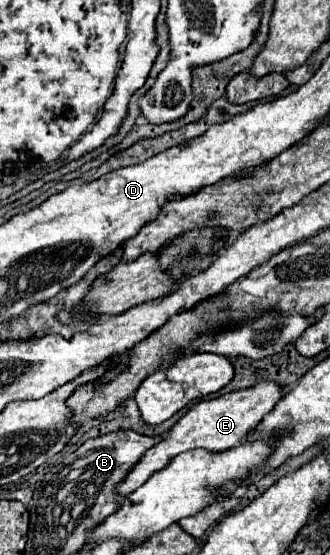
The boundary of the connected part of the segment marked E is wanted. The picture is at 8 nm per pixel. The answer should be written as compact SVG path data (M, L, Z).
M259 382L251 388L243 388L243 390L233 390L227 394L221 394L217 398L211 400L199 400L195 402L189 412L171 428L171 434L167 438L163 438L163 444L157 444L155 448L147 450L145 456L135 464L133 472L127 476L127 480L123 480L119 484L119 494L127 496L131 494L135 488L139 488L139 484L143 484L153 472L165 468L173 456L193 450L193 448L207 448L211 452L219 452L225 448L233 448L239 446L249 432L253 432L257 428L257 424L263 420L265 414L269 414L275 404L283 398L283 388L277 382Z

